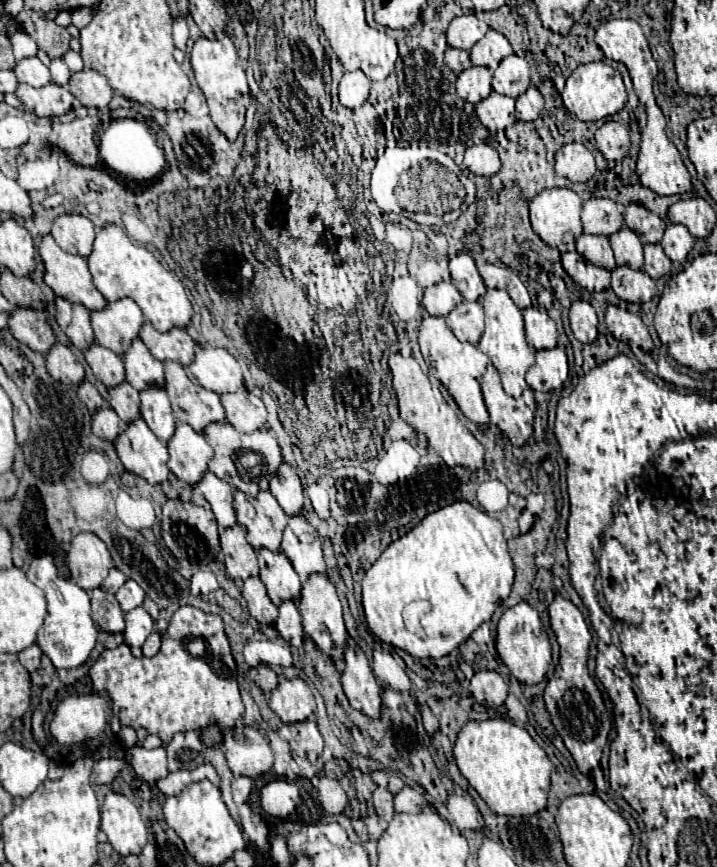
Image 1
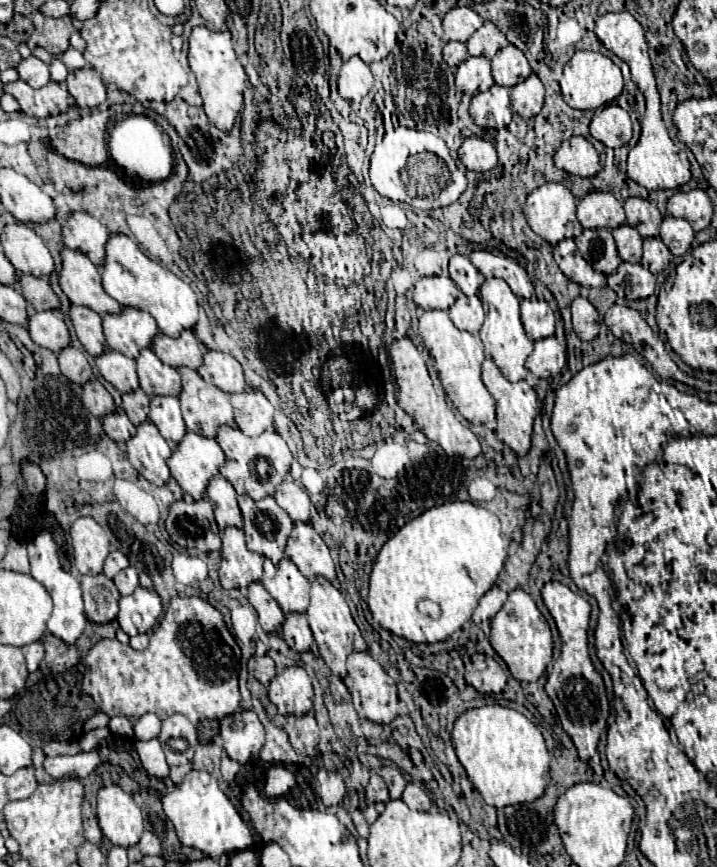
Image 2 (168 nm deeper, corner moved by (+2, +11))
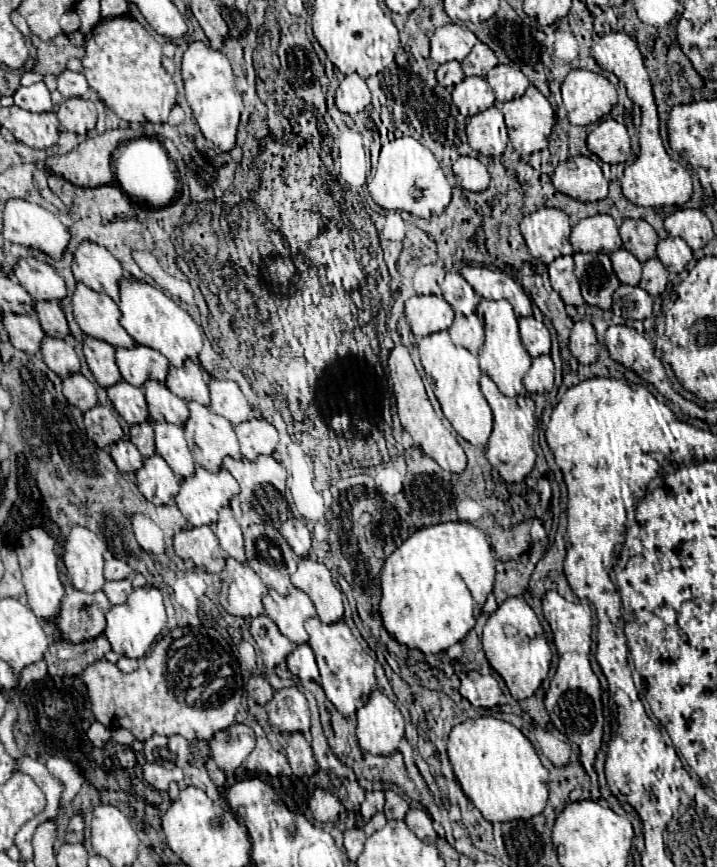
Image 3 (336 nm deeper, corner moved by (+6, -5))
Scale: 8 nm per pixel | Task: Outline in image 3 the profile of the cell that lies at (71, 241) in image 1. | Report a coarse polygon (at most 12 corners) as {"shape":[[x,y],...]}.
{"shape":[[96,242],[72,260],[78,282],[118,300],[120,262]]}

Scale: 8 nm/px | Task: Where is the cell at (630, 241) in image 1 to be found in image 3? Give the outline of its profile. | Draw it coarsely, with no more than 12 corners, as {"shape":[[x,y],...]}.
{"shape":[[618,248],[610,254],[614,272],[622,284],[640,282],[642,264]]}

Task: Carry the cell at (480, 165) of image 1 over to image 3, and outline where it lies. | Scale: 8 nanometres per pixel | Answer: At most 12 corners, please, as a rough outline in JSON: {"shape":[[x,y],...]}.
{"shape":[[460,156],[454,174],[464,190],[482,192],[490,174],[478,158]]}

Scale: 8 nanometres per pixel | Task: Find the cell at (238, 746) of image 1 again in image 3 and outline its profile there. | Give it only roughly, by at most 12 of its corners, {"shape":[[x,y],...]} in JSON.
{"shape":[[246,724],[214,734],[210,750],[218,768],[234,770],[254,750]]}

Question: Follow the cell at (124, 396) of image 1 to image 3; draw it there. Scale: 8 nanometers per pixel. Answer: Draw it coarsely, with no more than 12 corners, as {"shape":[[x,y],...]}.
{"shape":[[152,422],[130,426],[130,440],[140,454],[152,456],[154,430]]}

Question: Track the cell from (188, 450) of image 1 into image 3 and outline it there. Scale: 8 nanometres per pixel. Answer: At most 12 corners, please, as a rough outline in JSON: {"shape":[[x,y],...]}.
{"shape":[[196,466],[176,504],[192,526],[216,522],[238,494],[230,472]]}

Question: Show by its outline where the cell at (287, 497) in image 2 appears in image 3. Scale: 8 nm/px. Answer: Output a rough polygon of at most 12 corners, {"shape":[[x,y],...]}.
{"shape":[[290,516],[280,534],[296,556],[310,556],[312,536],[302,518]]}

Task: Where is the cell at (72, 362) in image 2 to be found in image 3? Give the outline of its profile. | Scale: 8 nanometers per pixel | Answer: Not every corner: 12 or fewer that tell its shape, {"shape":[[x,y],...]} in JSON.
{"shape":[[80,372],[62,380],[66,400],[82,412],[98,402],[96,390]]}

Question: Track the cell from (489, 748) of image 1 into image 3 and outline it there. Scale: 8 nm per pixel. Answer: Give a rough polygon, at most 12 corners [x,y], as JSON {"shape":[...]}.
{"shape":[[454,726],[448,758],[492,824],[538,816],[548,770],[516,726]]}

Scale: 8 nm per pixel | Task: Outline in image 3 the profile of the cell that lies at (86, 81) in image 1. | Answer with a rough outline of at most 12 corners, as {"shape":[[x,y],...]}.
{"shape":[[66,98],[56,114],[64,130],[80,136],[96,126],[96,106]]}

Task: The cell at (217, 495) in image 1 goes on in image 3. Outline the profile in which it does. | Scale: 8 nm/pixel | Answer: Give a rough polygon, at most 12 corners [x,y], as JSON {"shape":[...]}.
{"shape":[[230,506],[214,522],[220,546],[228,556],[246,562],[242,530]]}

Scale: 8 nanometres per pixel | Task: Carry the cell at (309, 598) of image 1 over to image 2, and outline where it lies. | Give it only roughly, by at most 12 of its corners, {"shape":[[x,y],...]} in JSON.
{"shape":[[328,580],[310,588],[308,624],[326,666],[368,646],[346,598]]}

